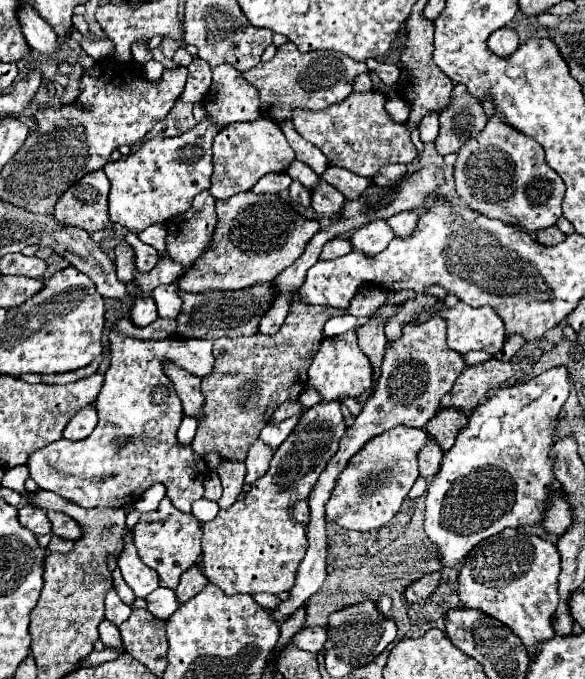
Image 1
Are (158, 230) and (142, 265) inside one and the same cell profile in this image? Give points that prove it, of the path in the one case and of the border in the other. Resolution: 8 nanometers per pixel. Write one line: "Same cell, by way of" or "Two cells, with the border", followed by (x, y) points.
Two cells, with the border (138, 234), (139, 239), (143, 241), (143, 243), (151, 245), (151, 247), (154, 247), (156, 250), (160, 252)

